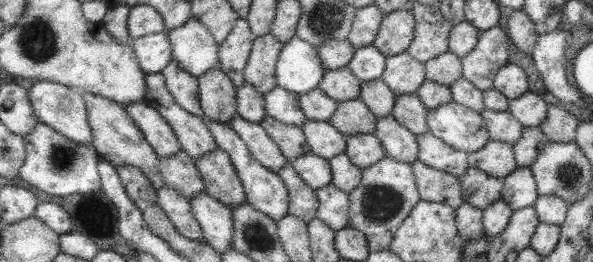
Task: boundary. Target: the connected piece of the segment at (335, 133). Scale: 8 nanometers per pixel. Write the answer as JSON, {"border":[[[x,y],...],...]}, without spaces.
{"border":[[[308,120],[303,131],[306,133],[311,152],[330,160],[346,153],[348,146],[347,135],[342,130],[331,125],[329,121]]]}

